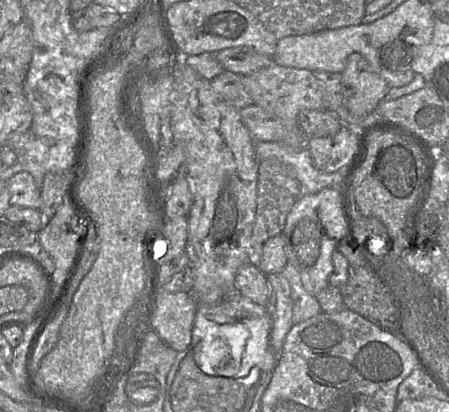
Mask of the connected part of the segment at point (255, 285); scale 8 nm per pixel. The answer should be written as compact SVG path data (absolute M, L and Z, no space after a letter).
M247 262L237 271L235 287L239 294L260 306L267 306L270 286L267 277L256 266Z

